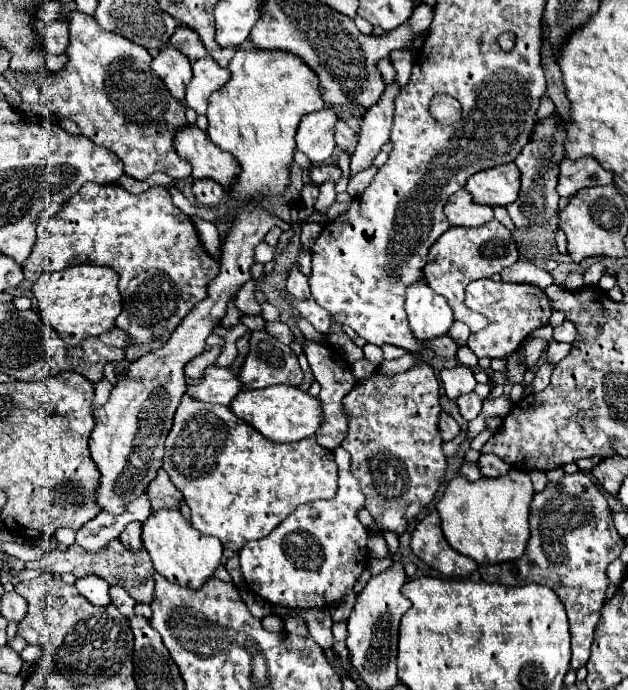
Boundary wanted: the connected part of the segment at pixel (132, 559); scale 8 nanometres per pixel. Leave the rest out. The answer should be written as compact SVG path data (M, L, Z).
M113 539L109 543L109 547L101 553L87 553L83 551L79 545L71 545L65 553L59 553L59 551L53 551L49 553L43 561L39 563L27 563L27 567L41 567L45 571L51 571L51 573L73 573L75 577L87 577L87 575L97 575L101 579L105 579L109 585L119 585L123 587L137 603L151 603L153 601L153 563L149 559L149 553L145 547L141 547L139 551L129 551L129 549L123 549L121 541L119 539Z

